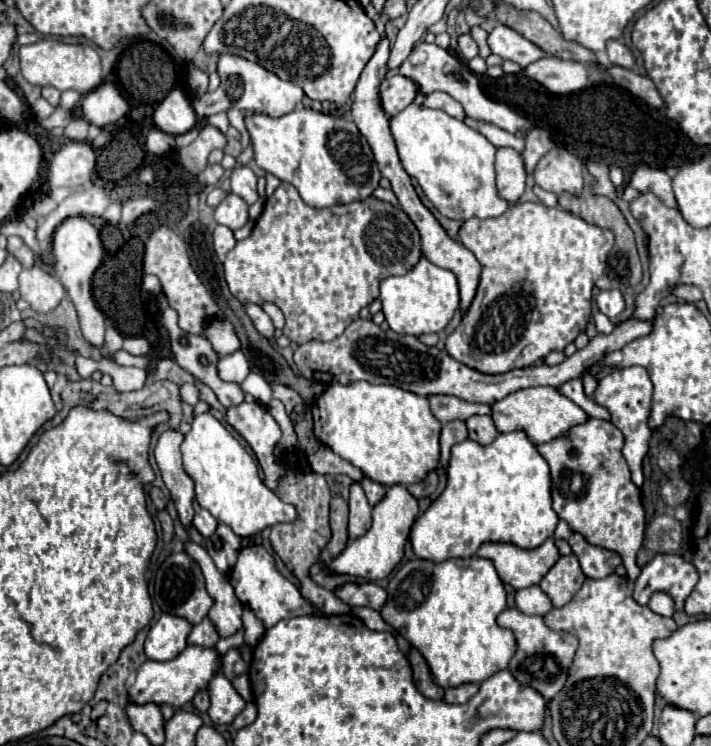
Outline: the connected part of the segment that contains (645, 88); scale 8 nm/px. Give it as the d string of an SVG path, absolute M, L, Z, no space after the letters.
M611 66L611 68L607 68L607 72L609 72L609 76L615 84L623 86L631 94L635 94L637 98L643 98L649 106L665 108L665 102L663 102L661 94L657 92L655 84L651 82L651 78L639 76L633 70L627 70L627 68L621 68L621 66Z

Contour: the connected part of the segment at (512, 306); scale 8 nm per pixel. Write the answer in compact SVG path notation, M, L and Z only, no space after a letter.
M515 202L497 218L471 218L459 232L459 242L475 254L481 264L481 278L477 294L465 312L461 324L447 338L445 350L455 360L471 366L483 374L501 374L515 368L531 366L543 360L553 350L565 350L581 330L585 330L591 316L591 296L595 280L605 272L607 254L613 248L611 230L587 224L571 212L547 208L539 202Z

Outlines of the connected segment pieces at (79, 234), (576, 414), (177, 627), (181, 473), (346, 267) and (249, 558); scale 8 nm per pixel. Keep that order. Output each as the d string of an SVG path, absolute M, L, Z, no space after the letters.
M83 216L67 218L57 226L57 230L53 234L53 246L51 248L53 248L53 256L55 256L55 276L65 286L67 294L71 296L71 300L79 312L81 332L83 332L87 342L101 348L103 336L105 336L105 316L97 308L97 304L93 302L93 294L91 294L91 280L93 280L93 274L95 274L95 270L103 258L103 246L101 246L99 230L89 220L85 220Z
M535 386L535 388L525 388L511 392L499 402L491 404L491 418L495 422L495 428L499 434L507 434L511 430L525 430L527 436L531 438L533 444L543 444L549 442L557 436L567 434L567 430L575 424L581 424L587 420L587 414L573 404L569 398L557 392L553 386Z
M163 614L149 630L145 640L145 654L151 660L171 660L187 646L191 624L185 618Z
M169 428L165 430L155 446L155 460L157 466L161 470L163 482L171 492L171 498L177 506L179 512L179 520L183 522L185 528L191 526L191 518L193 518L193 480L187 476L187 472L183 470L183 462L181 462L181 442L183 442L185 434L177 428Z
M281 182L273 196L267 198L251 236L237 242L237 246L225 256L223 268L229 290L241 304L277 304L285 314L285 336L295 344L305 344L309 340L329 342L341 336L345 328L359 318L361 308L369 306L379 296L381 280L391 274L407 274L419 258L419 232L401 208L371 196L363 202L319 210L307 206L295 186Z
M245 546L239 552L239 560L229 574L229 582L235 588L237 598L255 612L259 620L263 620L265 628L271 628L275 622L283 618L295 618L305 614L319 614L301 594L299 590L279 574L275 566L275 558L263 546Z

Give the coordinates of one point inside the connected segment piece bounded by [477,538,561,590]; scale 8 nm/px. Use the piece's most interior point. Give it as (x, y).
(521, 568)

